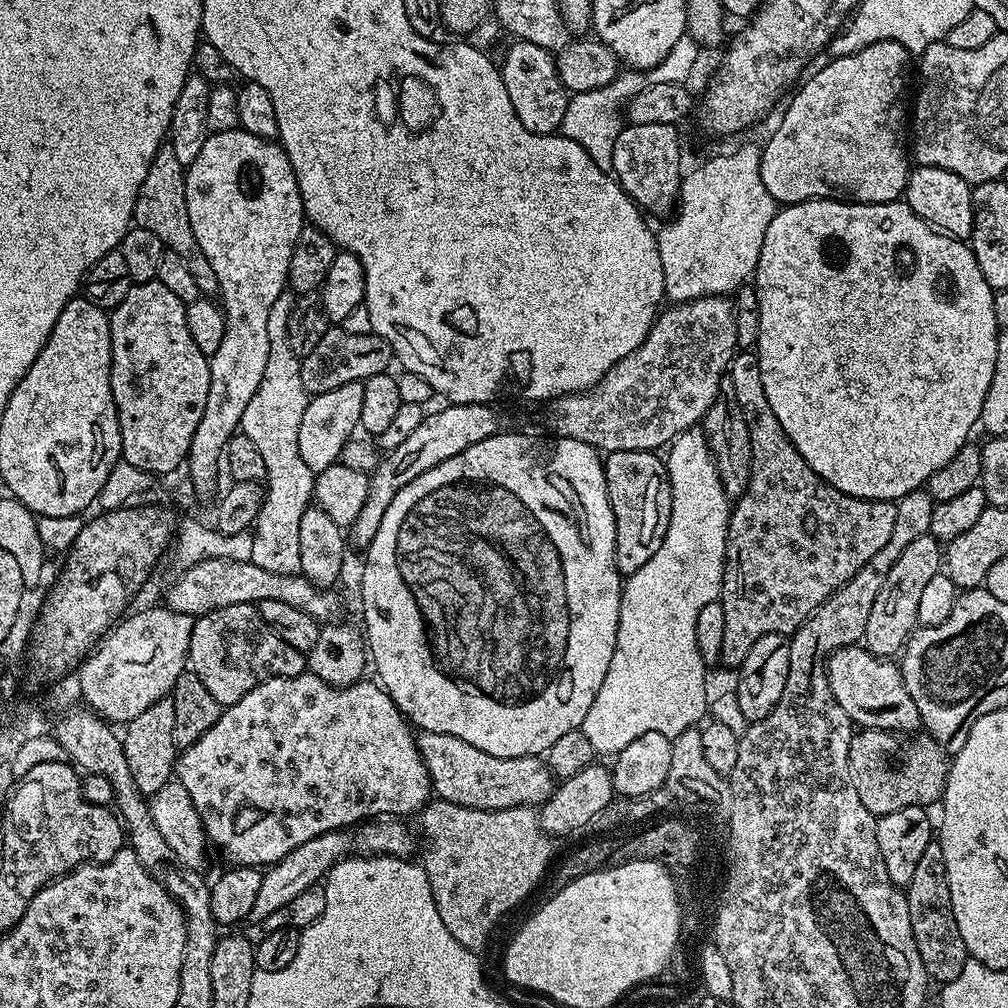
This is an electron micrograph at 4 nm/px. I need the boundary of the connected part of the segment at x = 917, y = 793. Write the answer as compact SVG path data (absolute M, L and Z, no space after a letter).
M860 728L850 742L850 770L862 806L879 818L906 806L932 806L944 795L949 757L927 734L909 737L881 728Z

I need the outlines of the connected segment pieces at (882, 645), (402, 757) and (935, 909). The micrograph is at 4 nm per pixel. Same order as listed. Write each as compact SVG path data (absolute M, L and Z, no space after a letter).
M931 534L914 538L914 542L910 542L902 554L898 554L898 562L890 566L890 574L886 574L882 590L878 590L878 598L874 598L870 619L866 621L863 647L875 656L885 658L895 657L903 649L908 637L918 627L918 601L922 599L924 587L930 583L930 578L938 575L941 568L942 544Z
M307 670L294 678L270 678L250 690L246 698L227 705L221 711L218 722L214 722L214 726L210 726L210 730L206 730L206 734L202 734L198 742L179 753L174 776L182 786L186 786L186 794L190 794L198 810L209 841L215 847L216 844L220 847L220 852L228 859L229 865L237 868L263 869L265 866L274 865L286 858L290 850L302 846L302 842L310 842L310 838L318 838L327 832L348 830L348 827L351 829L369 818L408 818L404 816L410 815L411 812L412 815L419 813L433 795L432 779L426 770L420 747L416 745L413 725L400 713L400 707L391 700L379 683L371 684L368 678L361 678L355 684L337 686L327 684L325 680Z
M939 842L928 844L926 850L922 850L914 878L910 878L906 885L906 895L910 926L914 930L918 954L922 958L922 966L928 972L929 981L936 983L937 980L940 986L954 982L954 978L962 974L962 966L966 966L970 957L966 942L962 942L962 934L958 934L958 922L954 922L950 886L946 882L946 858L942 858Z

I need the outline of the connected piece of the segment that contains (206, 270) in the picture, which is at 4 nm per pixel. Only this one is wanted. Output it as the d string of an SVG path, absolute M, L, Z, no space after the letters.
M161 146L158 154L154 154L154 162L150 162L150 170L146 170L146 182L142 182L138 190L132 215L139 227L150 230L150 234L158 234L165 249L179 254L186 261L190 274L194 274L194 282L198 282L198 290L205 297L212 298L219 293L220 287L218 278L214 274L214 266L210 266L210 258L202 254L202 246L198 246L198 238L194 238L194 226L190 226L190 214L186 214L185 171L185 164L178 162L174 150L170 146Z

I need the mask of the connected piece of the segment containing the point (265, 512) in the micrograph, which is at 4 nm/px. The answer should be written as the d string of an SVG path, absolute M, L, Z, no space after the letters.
M285 294L278 298L278 302L274 302L274 306L270 306L270 318L266 321L266 330L270 334L270 362L266 362L262 382L258 385L258 394L250 398L246 406L246 414L242 414L239 431L246 438L250 438L250 442L254 442L258 454L262 454L262 462L266 462L264 504L260 507L259 518L252 530L254 547L250 560L252 564L269 570L270 573L297 575L301 568L299 523L302 522L305 510L313 503L316 477L310 470L310 466L302 462L299 450L299 427L302 426L302 414L306 414L310 393L302 382L301 357L296 356L294 350L290 350L288 341L288 323L293 303L293 297Z

